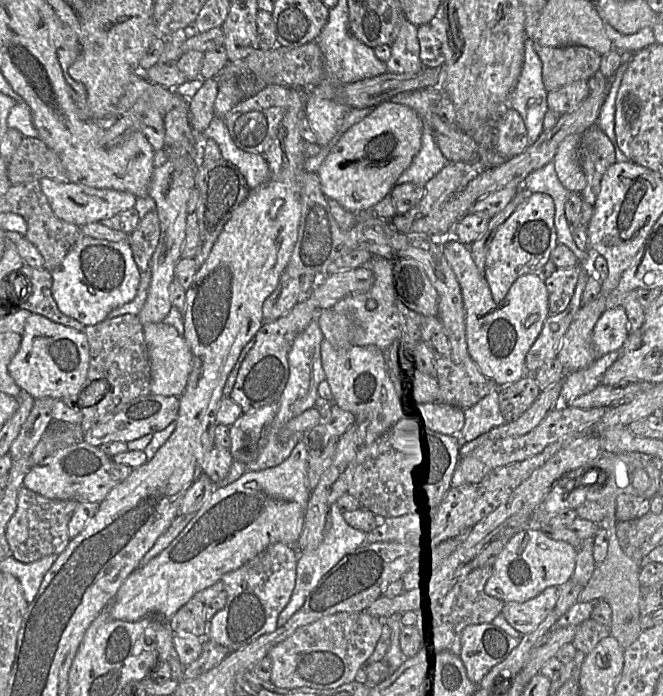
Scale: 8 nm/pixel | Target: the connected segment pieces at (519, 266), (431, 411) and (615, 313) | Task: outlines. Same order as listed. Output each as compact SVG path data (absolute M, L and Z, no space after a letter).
M531 193L498 228L485 260L484 275L493 299L501 301L514 281L523 274L540 269L550 259L557 246L557 232L554 224L555 204L546 193Z
M403 382L405 389L405 411L426 427L446 435L458 437L465 423L464 409L442 403L422 402L413 396L407 384Z
M623 306L606 309L596 322L592 341L599 357L620 351L628 336L628 318Z

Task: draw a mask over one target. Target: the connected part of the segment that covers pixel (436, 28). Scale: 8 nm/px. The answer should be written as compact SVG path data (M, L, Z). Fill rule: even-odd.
M434 17L426 24L417 26L420 59L424 67L441 67L451 58L451 47L442 19Z

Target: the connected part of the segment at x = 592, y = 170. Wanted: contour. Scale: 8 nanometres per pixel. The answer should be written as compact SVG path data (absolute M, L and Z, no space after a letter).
M595 125L581 134L578 156L586 177L586 186L580 195L583 201L594 205L603 174L616 163L615 149L607 135Z

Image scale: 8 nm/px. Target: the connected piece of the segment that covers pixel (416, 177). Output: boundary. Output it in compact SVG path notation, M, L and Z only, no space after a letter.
M422 121L421 148L410 166L398 178L397 185L407 182L425 185L449 162L442 154L429 123Z

